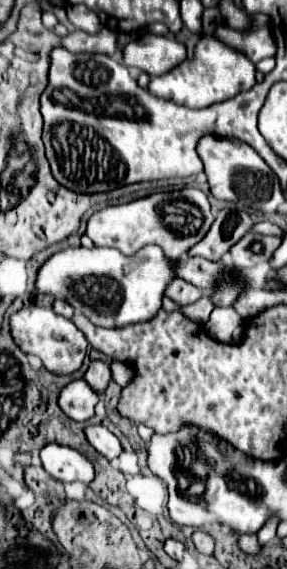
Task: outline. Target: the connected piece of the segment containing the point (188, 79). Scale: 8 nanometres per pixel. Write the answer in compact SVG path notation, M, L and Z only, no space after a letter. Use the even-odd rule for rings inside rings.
M203 35L195 48L195 56L191 60L181 62L181 66L173 68L167 74L151 78L149 92L159 98L173 100L175 104L183 104L189 108L205 108L249 90L255 84L255 64L245 58L243 52L217 40L219 38L215 36Z

